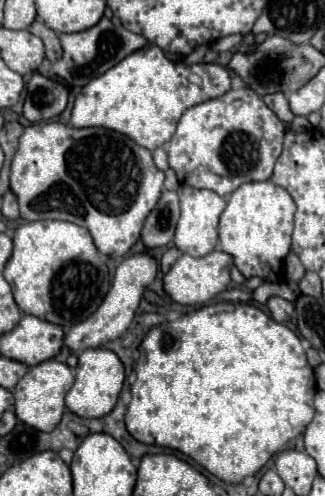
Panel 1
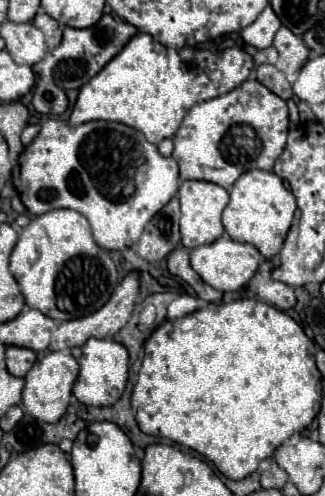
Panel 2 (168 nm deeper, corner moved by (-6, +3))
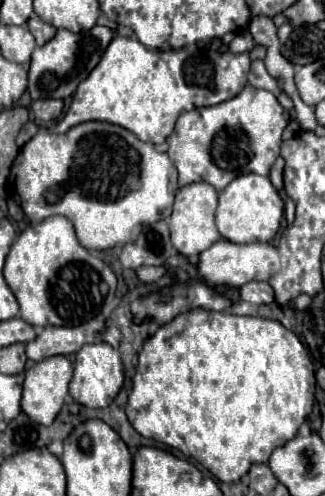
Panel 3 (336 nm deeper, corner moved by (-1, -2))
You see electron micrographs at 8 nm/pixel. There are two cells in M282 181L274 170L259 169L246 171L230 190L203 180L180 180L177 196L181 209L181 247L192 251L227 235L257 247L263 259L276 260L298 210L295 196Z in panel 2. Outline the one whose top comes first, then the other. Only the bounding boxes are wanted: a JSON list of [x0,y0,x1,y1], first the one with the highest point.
[[221,170,298,259],[177,180,230,251]]

